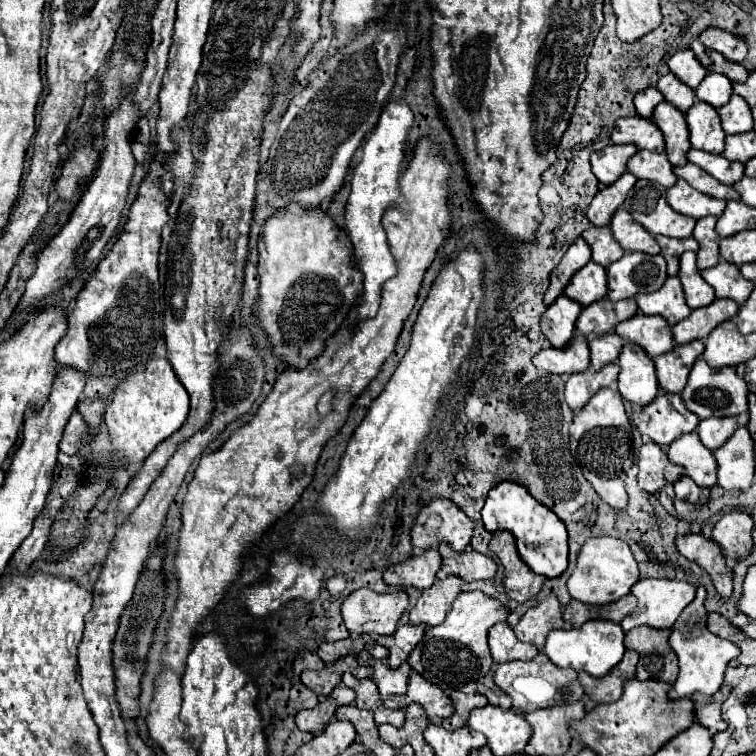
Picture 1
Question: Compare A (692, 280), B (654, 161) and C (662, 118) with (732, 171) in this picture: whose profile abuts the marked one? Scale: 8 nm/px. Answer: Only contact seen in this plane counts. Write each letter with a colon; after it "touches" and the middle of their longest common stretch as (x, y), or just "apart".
A: apart
B: apart
C: touches (687, 153)

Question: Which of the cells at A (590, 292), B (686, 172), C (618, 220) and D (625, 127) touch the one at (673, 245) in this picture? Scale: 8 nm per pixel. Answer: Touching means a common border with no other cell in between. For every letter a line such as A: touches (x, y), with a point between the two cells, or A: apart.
A: apart
B: apart
C: touches (658, 244)
D: apart

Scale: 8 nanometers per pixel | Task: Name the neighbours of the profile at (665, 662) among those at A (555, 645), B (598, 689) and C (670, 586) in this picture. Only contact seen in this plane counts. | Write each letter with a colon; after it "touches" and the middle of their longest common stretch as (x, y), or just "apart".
A: touches (623, 641)
B: touches (636, 651)
C: touches (648, 625)

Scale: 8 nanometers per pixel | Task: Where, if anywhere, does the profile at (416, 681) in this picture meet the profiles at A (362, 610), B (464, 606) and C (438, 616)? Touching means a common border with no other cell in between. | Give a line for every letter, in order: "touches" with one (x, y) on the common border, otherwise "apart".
A: apart
B: touches (430, 681)
C: apart

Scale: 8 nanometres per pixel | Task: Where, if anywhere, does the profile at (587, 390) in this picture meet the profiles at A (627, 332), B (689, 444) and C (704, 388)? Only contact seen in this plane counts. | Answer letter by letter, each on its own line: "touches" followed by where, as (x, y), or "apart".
A: apart
B: apart
C: apart

